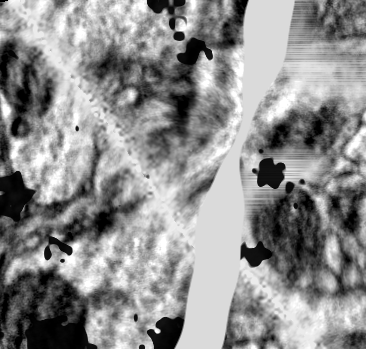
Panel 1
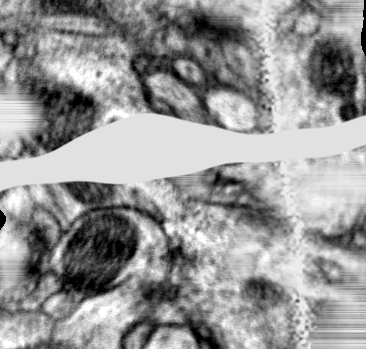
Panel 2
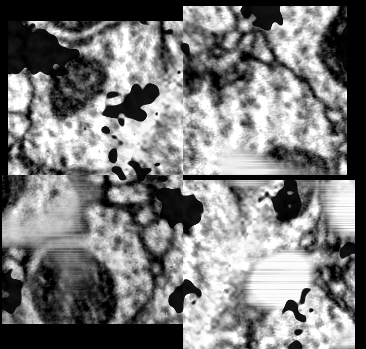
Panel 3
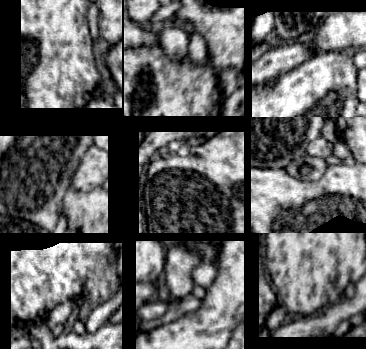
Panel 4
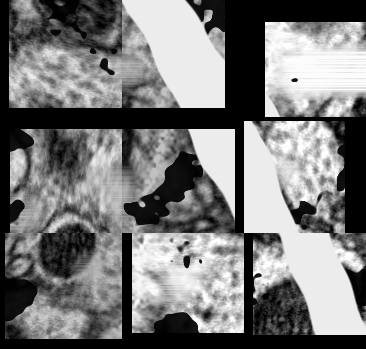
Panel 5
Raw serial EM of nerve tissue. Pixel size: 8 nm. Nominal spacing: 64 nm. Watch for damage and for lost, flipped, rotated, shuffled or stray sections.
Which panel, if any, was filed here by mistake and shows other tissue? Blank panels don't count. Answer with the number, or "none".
none

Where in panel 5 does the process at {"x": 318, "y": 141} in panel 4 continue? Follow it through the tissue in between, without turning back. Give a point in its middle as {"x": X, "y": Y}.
{"x": 18, "y": 267}

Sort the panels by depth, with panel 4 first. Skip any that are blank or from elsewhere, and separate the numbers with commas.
4, 2, 1, 3, 5

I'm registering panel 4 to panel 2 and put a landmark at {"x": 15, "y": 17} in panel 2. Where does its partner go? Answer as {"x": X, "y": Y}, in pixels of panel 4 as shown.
{"x": 355, "y": 42}

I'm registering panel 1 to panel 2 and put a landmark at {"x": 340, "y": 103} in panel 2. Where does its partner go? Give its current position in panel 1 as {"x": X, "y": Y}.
{"x": 27, "y": 119}

